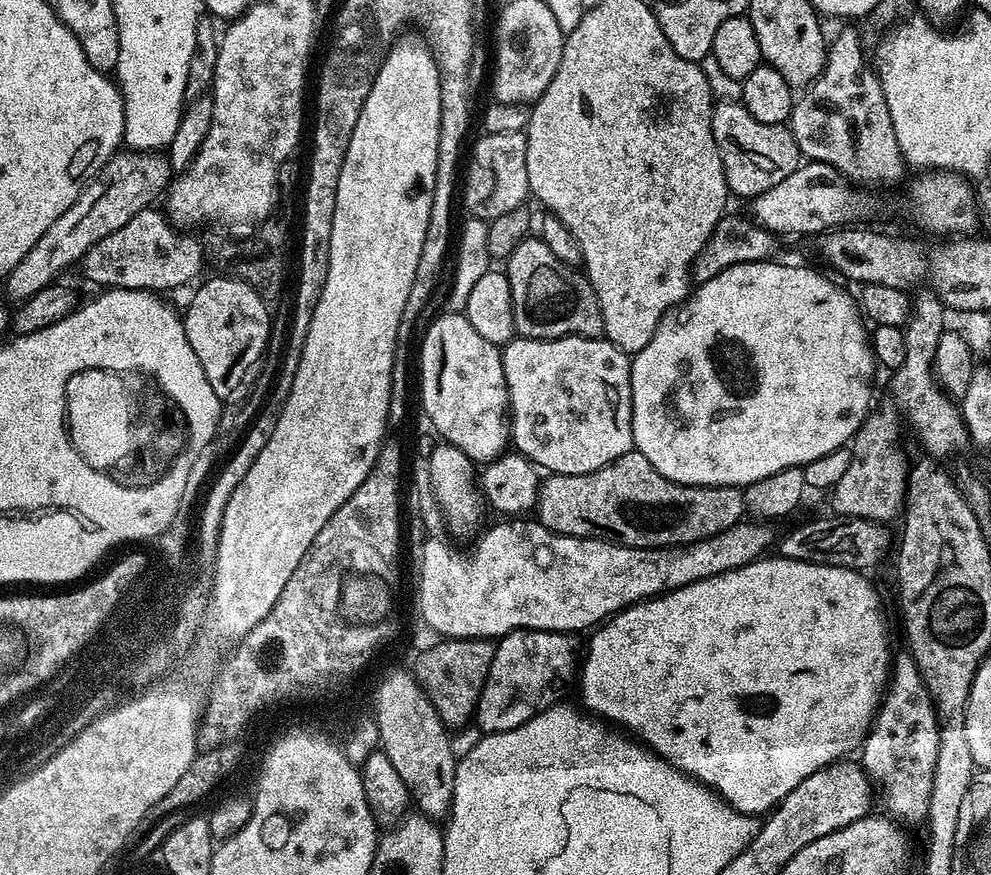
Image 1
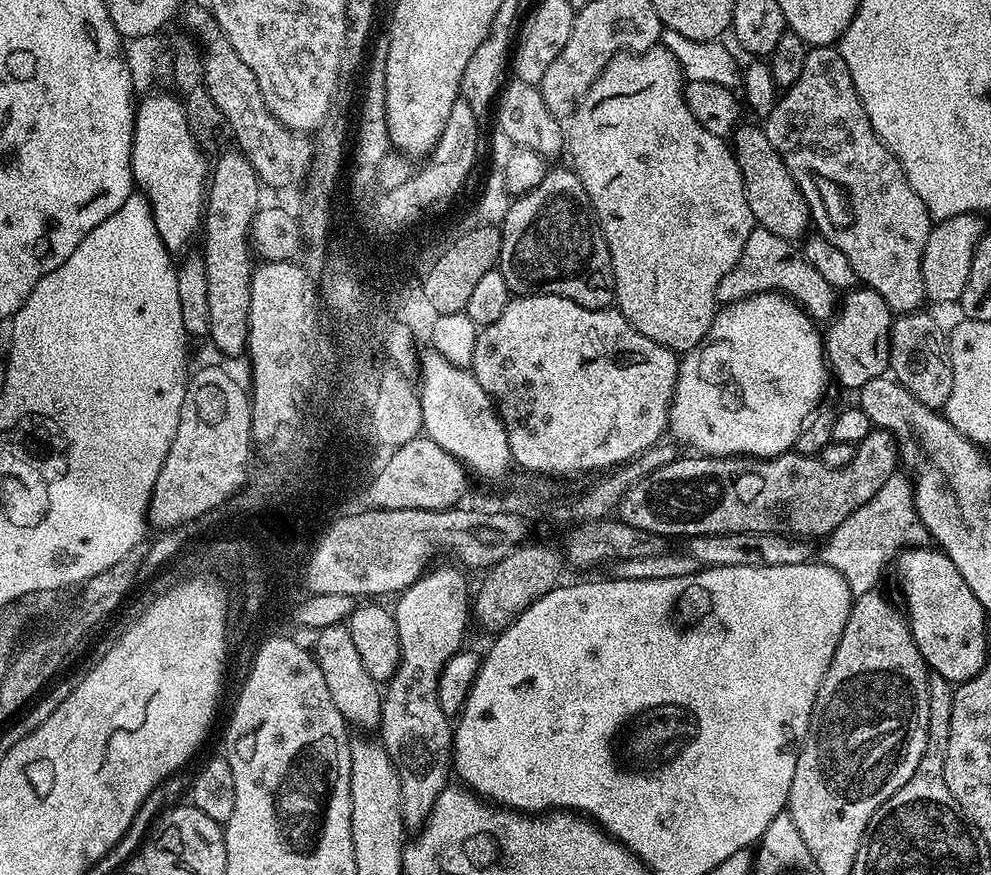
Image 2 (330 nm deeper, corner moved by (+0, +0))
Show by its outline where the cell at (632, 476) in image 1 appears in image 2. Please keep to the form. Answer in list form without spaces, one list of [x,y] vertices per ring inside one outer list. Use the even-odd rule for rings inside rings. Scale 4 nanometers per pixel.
[[[873,430],[866,434],[866,438],[862,438],[862,442],[856,445],[856,453],[854,458],[850,458],[850,462],[846,462],[846,466],[841,468],[827,468],[821,460],[815,456],[804,456],[802,453],[789,450],[783,452],[780,456],[770,456],[767,458],[757,458],[754,456],[705,456],[703,454],[688,454],[688,457],[678,458],[674,462],[670,462],[666,466],[662,466],[658,470],[651,472],[644,480],[639,480],[634,486],[630,486],[630,490],[626,490],[626,494],[622,498],[618,509],[618,519],[624,524],[634,526],[638,530],[646,530],[655,536],[671,538],[671,536],[684,536],[683,538],[691,538],[694,536],[705,536],[706,534],[726,534],[727,532],[783,532],[797,538],[813,538],[812,536],[827,537],[829,533],[840,526],[842,522],[854,510],[858,510],[860,506],[866,505],[866,502],[873,498],[878,490],[882,489],[886,480],[898,472],[898,453],[896,451],[896,440],[889,432],[881,432]]]

